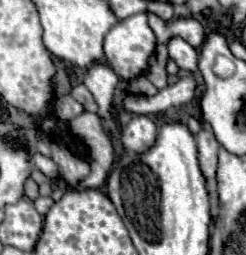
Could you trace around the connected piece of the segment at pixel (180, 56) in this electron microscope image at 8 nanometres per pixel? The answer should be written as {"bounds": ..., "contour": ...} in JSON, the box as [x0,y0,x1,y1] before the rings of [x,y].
{"bounds":[166,36,198,72],"contour":[[[174,36],[168,40],[166,48],[168,48],[170,60],[174,60],[180,70],[188,70],[188,72],[198,70],[198,52],[186,40],[182,40],[180,36]]]}

